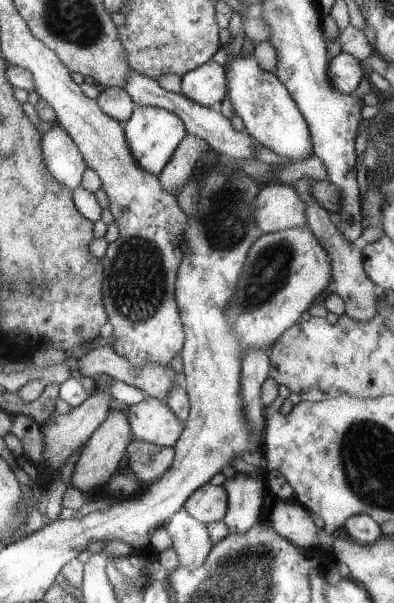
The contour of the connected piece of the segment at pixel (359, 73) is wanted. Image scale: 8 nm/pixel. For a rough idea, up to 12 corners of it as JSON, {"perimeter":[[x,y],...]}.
{"perimeter":[[343,50],[330,62],[332,84],[353,95],[366,65]]}

